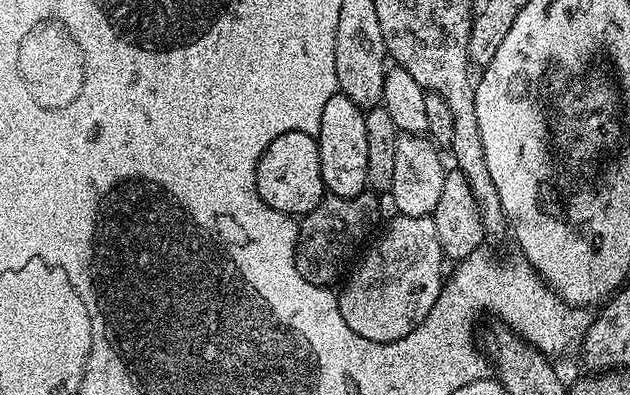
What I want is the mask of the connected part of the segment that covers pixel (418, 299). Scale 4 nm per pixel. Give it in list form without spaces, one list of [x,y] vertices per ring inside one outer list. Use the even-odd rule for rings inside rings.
[[[398,214],[384,227],[385,233],[369,249],[364,249],[361,265],[348,273],[349,281],[340,285],[341,292],[337,296],[343,322],[347,322],[355,334],[363,334],[363,338],[380,344],[403,338],[416,324],[421,324],[431,306],[435,306],[443,283],[443,253],[432,216]]]

